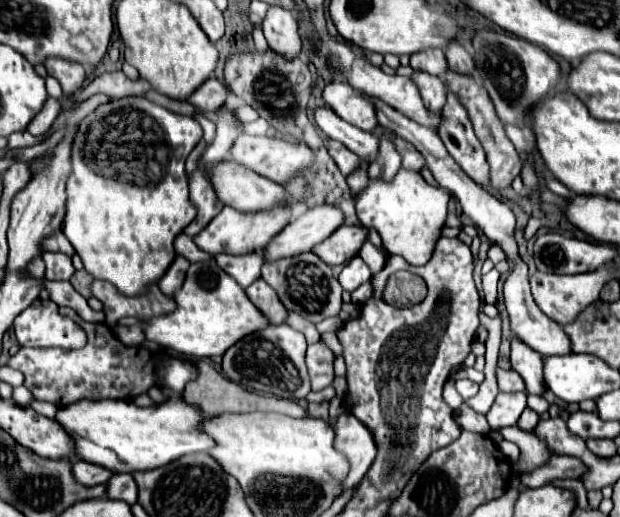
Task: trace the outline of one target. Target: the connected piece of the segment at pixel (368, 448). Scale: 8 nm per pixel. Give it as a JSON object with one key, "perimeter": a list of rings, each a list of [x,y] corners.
{"perimeter":[[[342,413],[334,423],[334,449],[344,453],[350,465],[348,477],[340,483],[342,493],[346,489],[352,489],[368,471],[376,457],[376,445],[374,437],[370,437],[368,429],[352,415],[352,413]]]}

